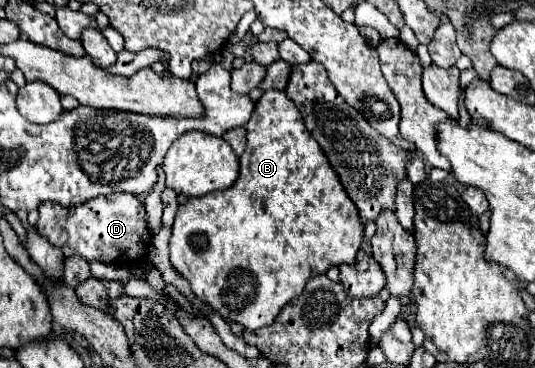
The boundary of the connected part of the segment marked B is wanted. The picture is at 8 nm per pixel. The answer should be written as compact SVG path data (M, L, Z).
M281 90L263 92L263 96L255 102L255 110L251 114L251 120L245 124L245 130L247 130L247 148L245 148L243 156L239 158L239 162L241 162L239 178L227 190L211 192L211 194L205 194L201 198L187 198L187 202L179 206L179 212L175 216L175 224L173 224L173 236L171 236L171 242L169 242L169 250L171 250L173 266L179 270L181 276L185 276L191 282L191 290L203 302L211 304L213 310L217 310L223 318L235 320L241 326L245 326L247 330L257 330L261 326L271 324L277 318L277 314L281 312L281 308L303 292L309 278L325 274L331 266L355 264L355 254L361 248L361 242L363 242L363 236L365 236L365 224L361 222L361 216L359 216L359 210L357 210L355 202L347 196L347 192L345 192L345 188L339 180L339 174L335 174L335 170L331 168L331 164L329 164L327 156L323 154L321 146L311 136L311 132L307 132L301 112L287 98L285 92L281 92Z

